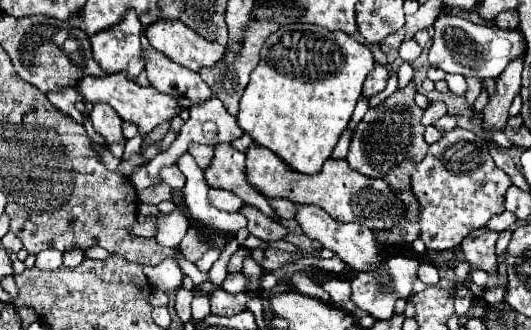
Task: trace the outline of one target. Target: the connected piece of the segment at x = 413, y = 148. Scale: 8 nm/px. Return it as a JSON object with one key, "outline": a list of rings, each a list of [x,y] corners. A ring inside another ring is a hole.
{"outline":[[[409,81],[405,89],[397,89],[391,97],[387,97],[387,101],[369,109],[355,129],[353,141],[349,145],[349,155],[347,155],[347,161],[353,169],[359,169],[359,173],[365,173],[367,177],[381,177],[397,193],[403,193],[403,201],[407,209],[405,219],[387,233],[375,231],[375,237],[387,245],[401,243],[401,241],[413,243],[419,233],[419,204],[417,197],[413,197],[411,173],[415,171],[415,165],[425,159],[429,145],[423,137],[425,133],[425,125],[421,123],[423,109],[415,103],[415,95],[417,95],[417,85],[415,81]]]}

